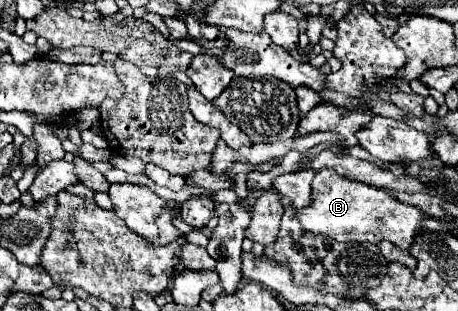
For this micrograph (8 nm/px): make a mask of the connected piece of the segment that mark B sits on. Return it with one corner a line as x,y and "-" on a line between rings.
322,168
320,172
316,172
316,178
312,182
312,204
308,208
298,210
298,218
304,230
330,236
338,242
378,244
382,240
388,240
394,246
408,250
416,240
418,232
422,230
420,222
432,216
424,216
424,212
418,206
398,202
384,190
344,178
332,168

